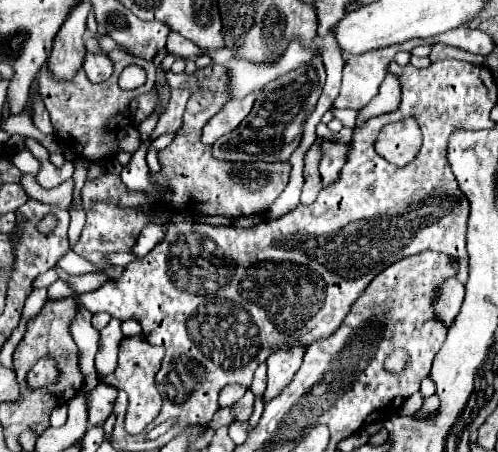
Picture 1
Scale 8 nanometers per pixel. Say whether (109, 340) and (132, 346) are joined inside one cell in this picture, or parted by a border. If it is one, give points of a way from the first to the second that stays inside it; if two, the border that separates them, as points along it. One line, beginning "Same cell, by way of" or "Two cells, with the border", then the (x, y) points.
Two cells, with the border (103, 378), (107, 375), (110, 375), (111, 373), (113, 373), (113, 371), (115, 371), (115, 369), (117, 369), (119, 360), (119, 345), (124, 337)

